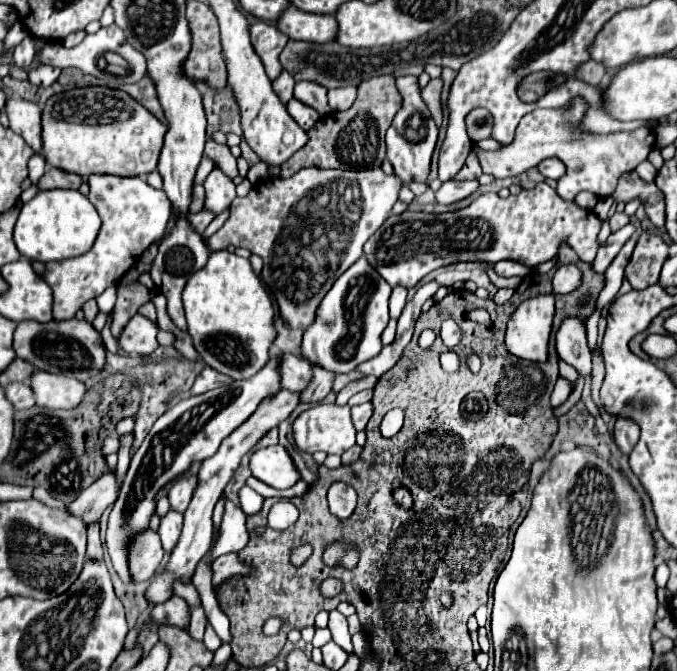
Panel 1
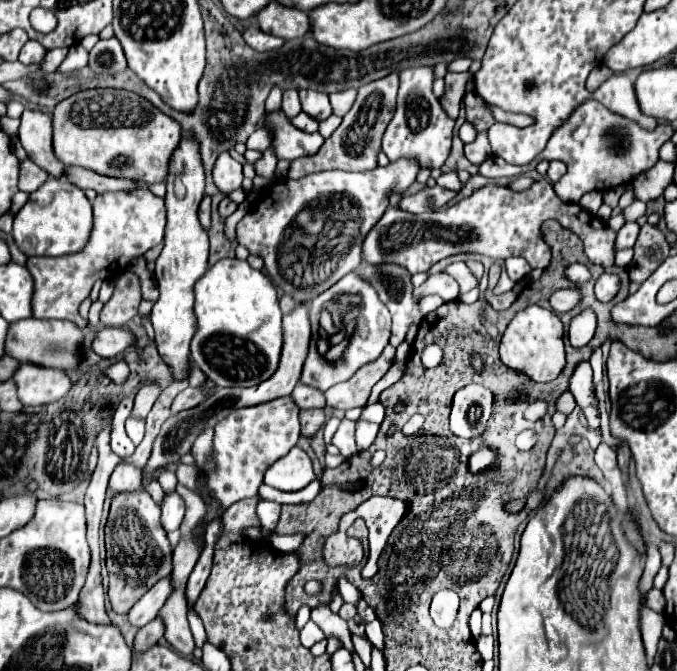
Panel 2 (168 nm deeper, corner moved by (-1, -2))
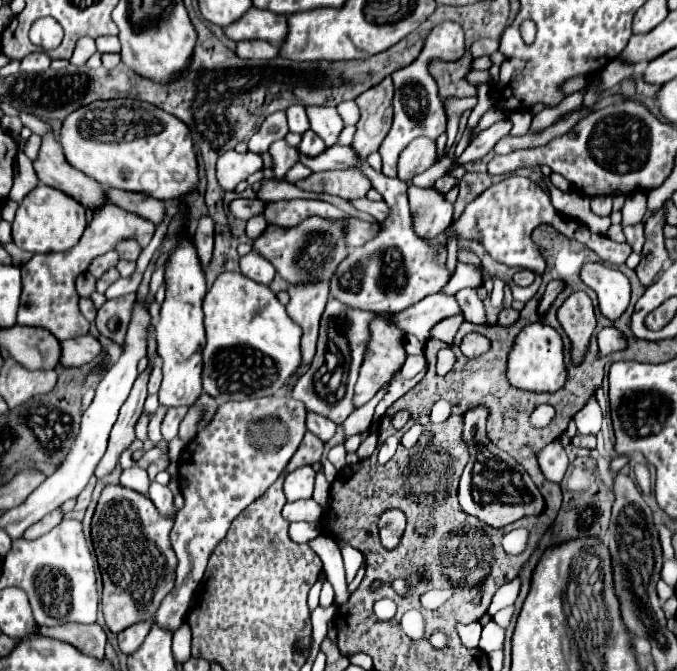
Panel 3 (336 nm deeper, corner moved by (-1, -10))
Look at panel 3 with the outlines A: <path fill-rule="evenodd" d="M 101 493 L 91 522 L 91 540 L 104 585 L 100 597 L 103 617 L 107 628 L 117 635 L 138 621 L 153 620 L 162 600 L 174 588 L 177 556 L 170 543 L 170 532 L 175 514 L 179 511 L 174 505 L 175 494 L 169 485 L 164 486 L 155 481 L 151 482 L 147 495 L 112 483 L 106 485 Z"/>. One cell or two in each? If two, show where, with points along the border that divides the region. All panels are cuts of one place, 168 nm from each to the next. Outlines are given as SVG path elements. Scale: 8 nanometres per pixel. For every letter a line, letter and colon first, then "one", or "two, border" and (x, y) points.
A: two, border (147, 494), (155, 508), (166, 517), (172, 519)

